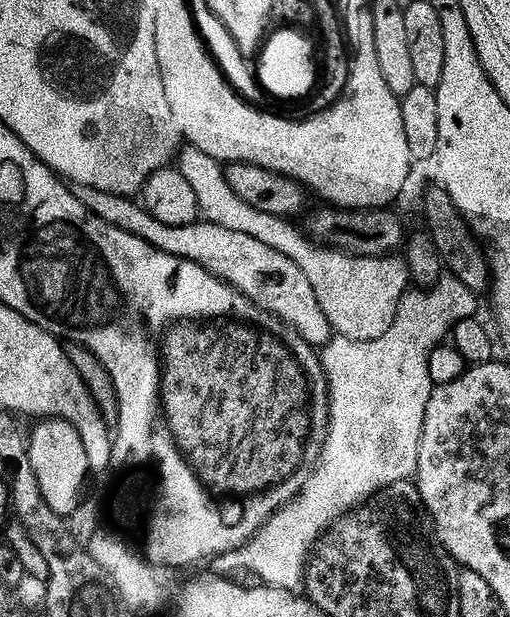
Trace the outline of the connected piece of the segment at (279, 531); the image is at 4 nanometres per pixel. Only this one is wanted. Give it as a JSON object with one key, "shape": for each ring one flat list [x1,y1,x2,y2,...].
{"shape":[[446,272,425,288,408,288,402,293,396,316,384,336,376,336,372,340,352,340,341,336,328,339,326,345,321,347,320,357,326,373,326,388,330,391,330,422,326,426,326,439,318,462,305,488,287,507,277,510,249,541,234,550,214,555,210,562,213,572,225,576,241,572,256,574,267,585,297,591,305,581,309,556,325,531,387,486,415,477,424,408,432,389,426,361,434,346,451,333,456,322,479,313,478,302,474,298,477,298,475,291,460,284,454,274]]}

